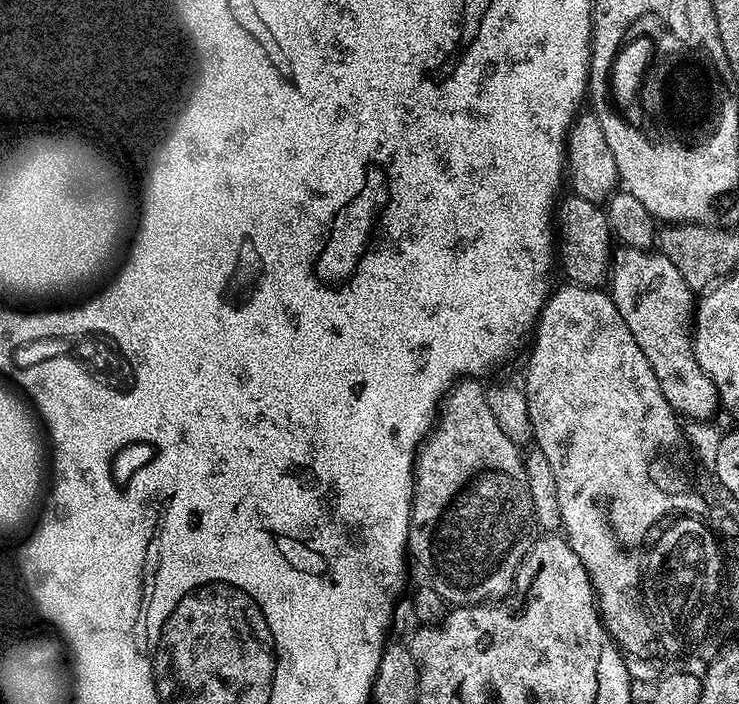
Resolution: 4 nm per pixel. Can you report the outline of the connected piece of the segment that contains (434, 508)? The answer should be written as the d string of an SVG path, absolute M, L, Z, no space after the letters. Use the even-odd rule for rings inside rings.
M465 378L452 385L448 395L442 401L442 411L438 416L439 423L428 433L417 457L416 471L412 481L412 513L410 514L410 526L408 527L408 550L413 561L420 563L422 571L428 575L427 583L432 586L437 594L449 605L463 606L466 604L486 604L504 599L516 583L516 572L520 568L522 558L528 553L529 541L520 540L527 530L528 524L533 523L532 499L530 498L530 486L526 478L526 466L521 449L506 433L498 427L494 414L490 414L490 406L486 395L486 388L479 379Z

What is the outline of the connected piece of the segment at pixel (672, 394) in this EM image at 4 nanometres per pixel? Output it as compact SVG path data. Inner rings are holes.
M623 246L615 249L612 258L612 271L610 273L610 295L614 306L618 306L618 314L622 314L622 322L626 322L626 326L630 326L630 334L634 334L634 342L638 342L638 347L641 348L642 354L646 354L646 358L650 362L650 366L654 370L654 378L658 378L658 386L662 386L662 394L666 394L666 402L670 402L673 412L677 417L685 418L692 422L708 422L713 419L716 408L721 407L720 396L716 393L714 382L710 382L710 378L706 378L706 374L702 370L702 366L698 366L698 358L694 354L694 346L692 345L692 326L694 323L694 289L686 282L686 278L682 278L682 274L678 274L678 269L675 268L674 262L670 262L670 258L666 258L659 250L634 250Z

